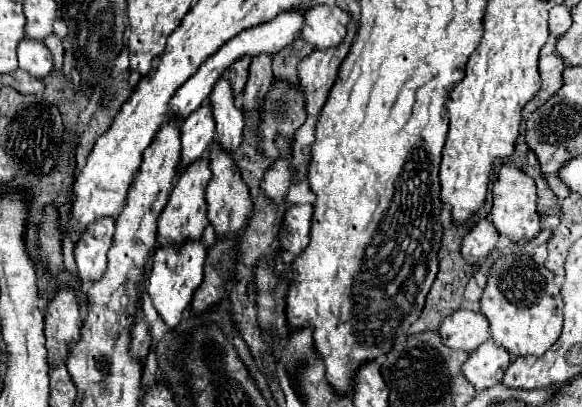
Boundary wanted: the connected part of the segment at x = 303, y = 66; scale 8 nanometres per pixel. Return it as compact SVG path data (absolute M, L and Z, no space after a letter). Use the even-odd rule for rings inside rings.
M352 17L350 23L348 23L346 37L338 47L314 49L308 57L304 57L298 63L298 77L300 77L302 89L304 89L308 115L316 117L320 113L322 105L326 103L330 87L338 77L340 63L348 55L348 49L352 45L356 29L358 29L358 21Z

